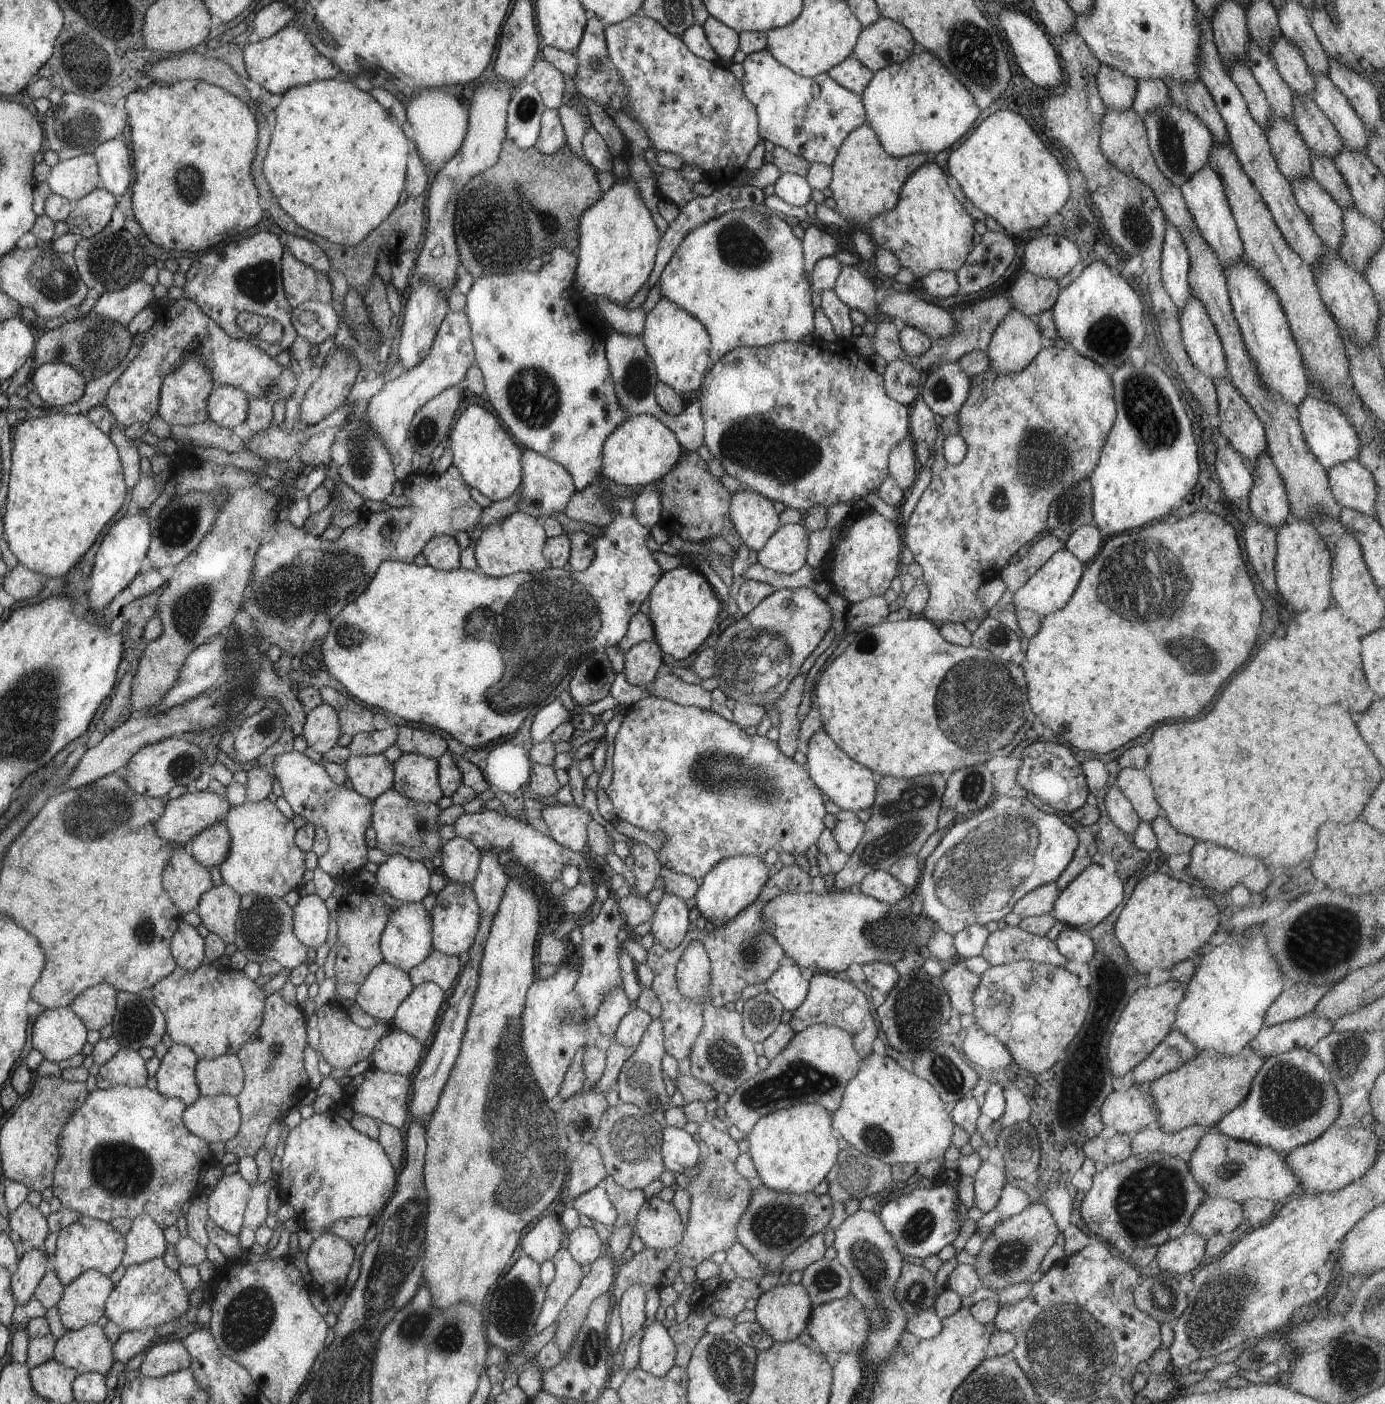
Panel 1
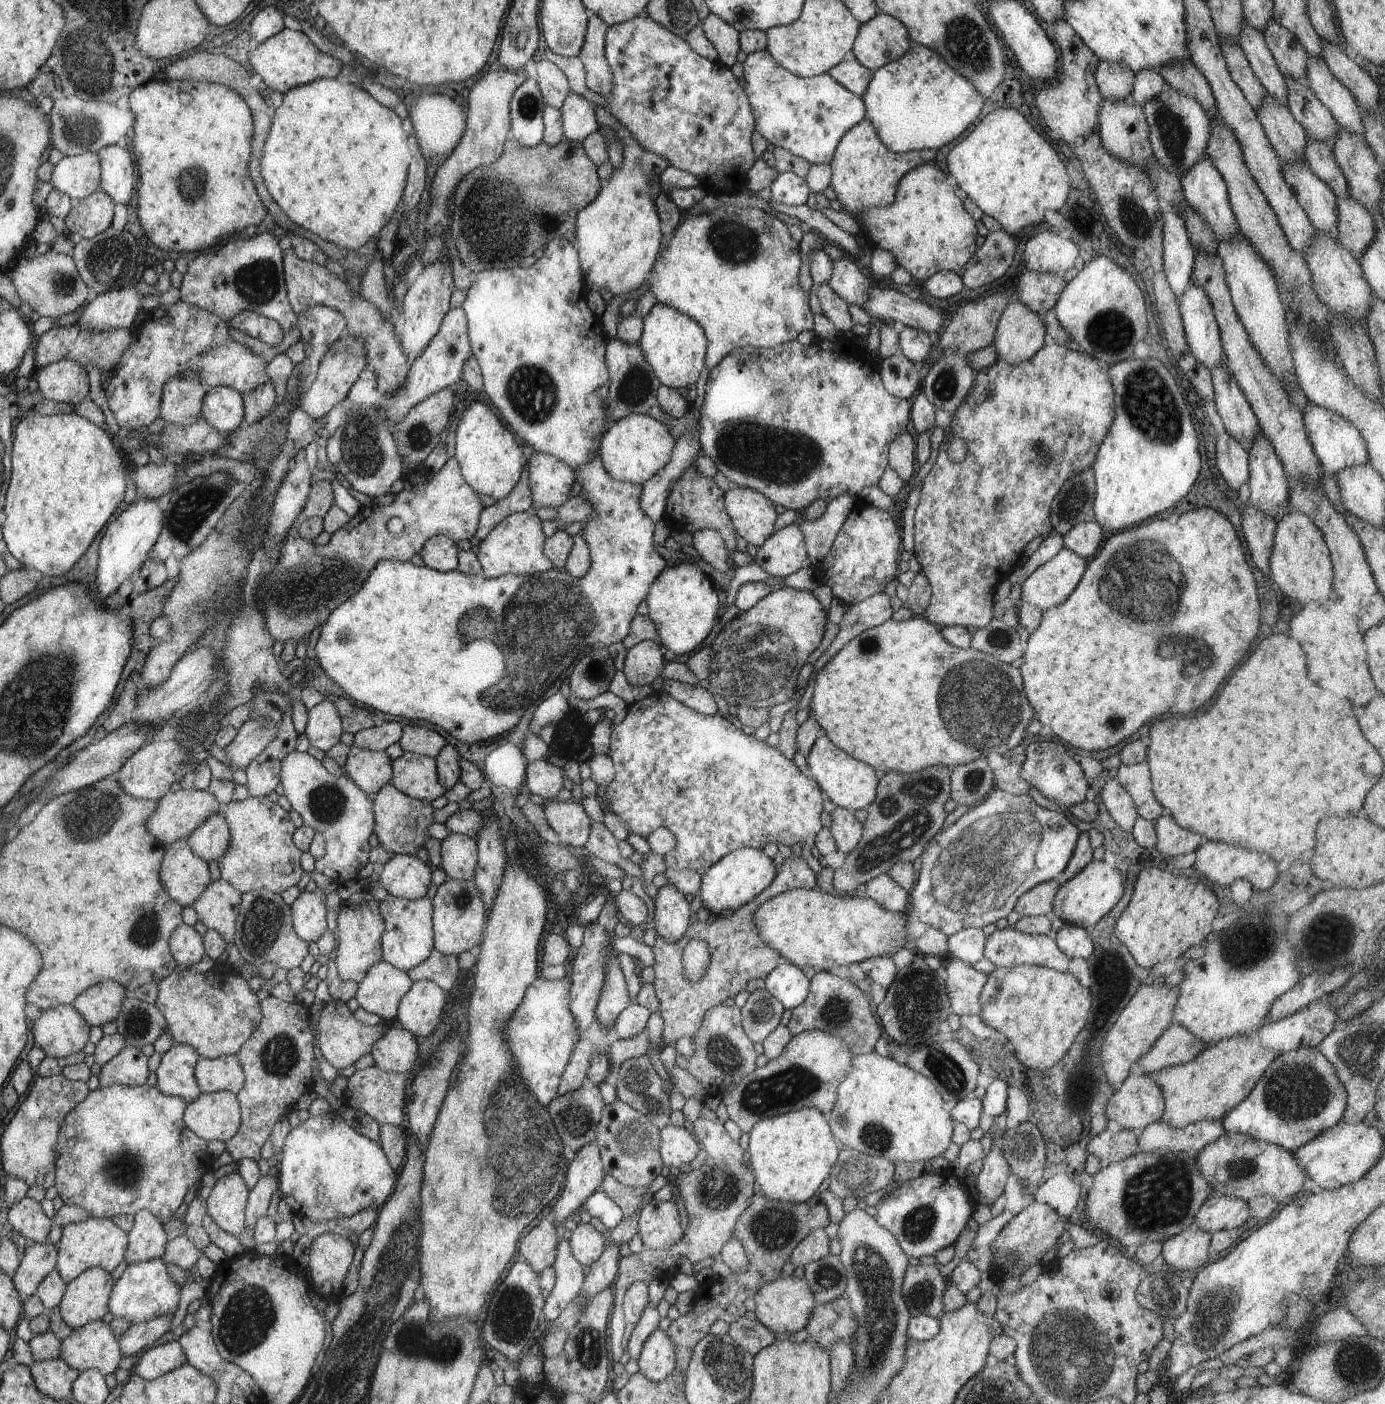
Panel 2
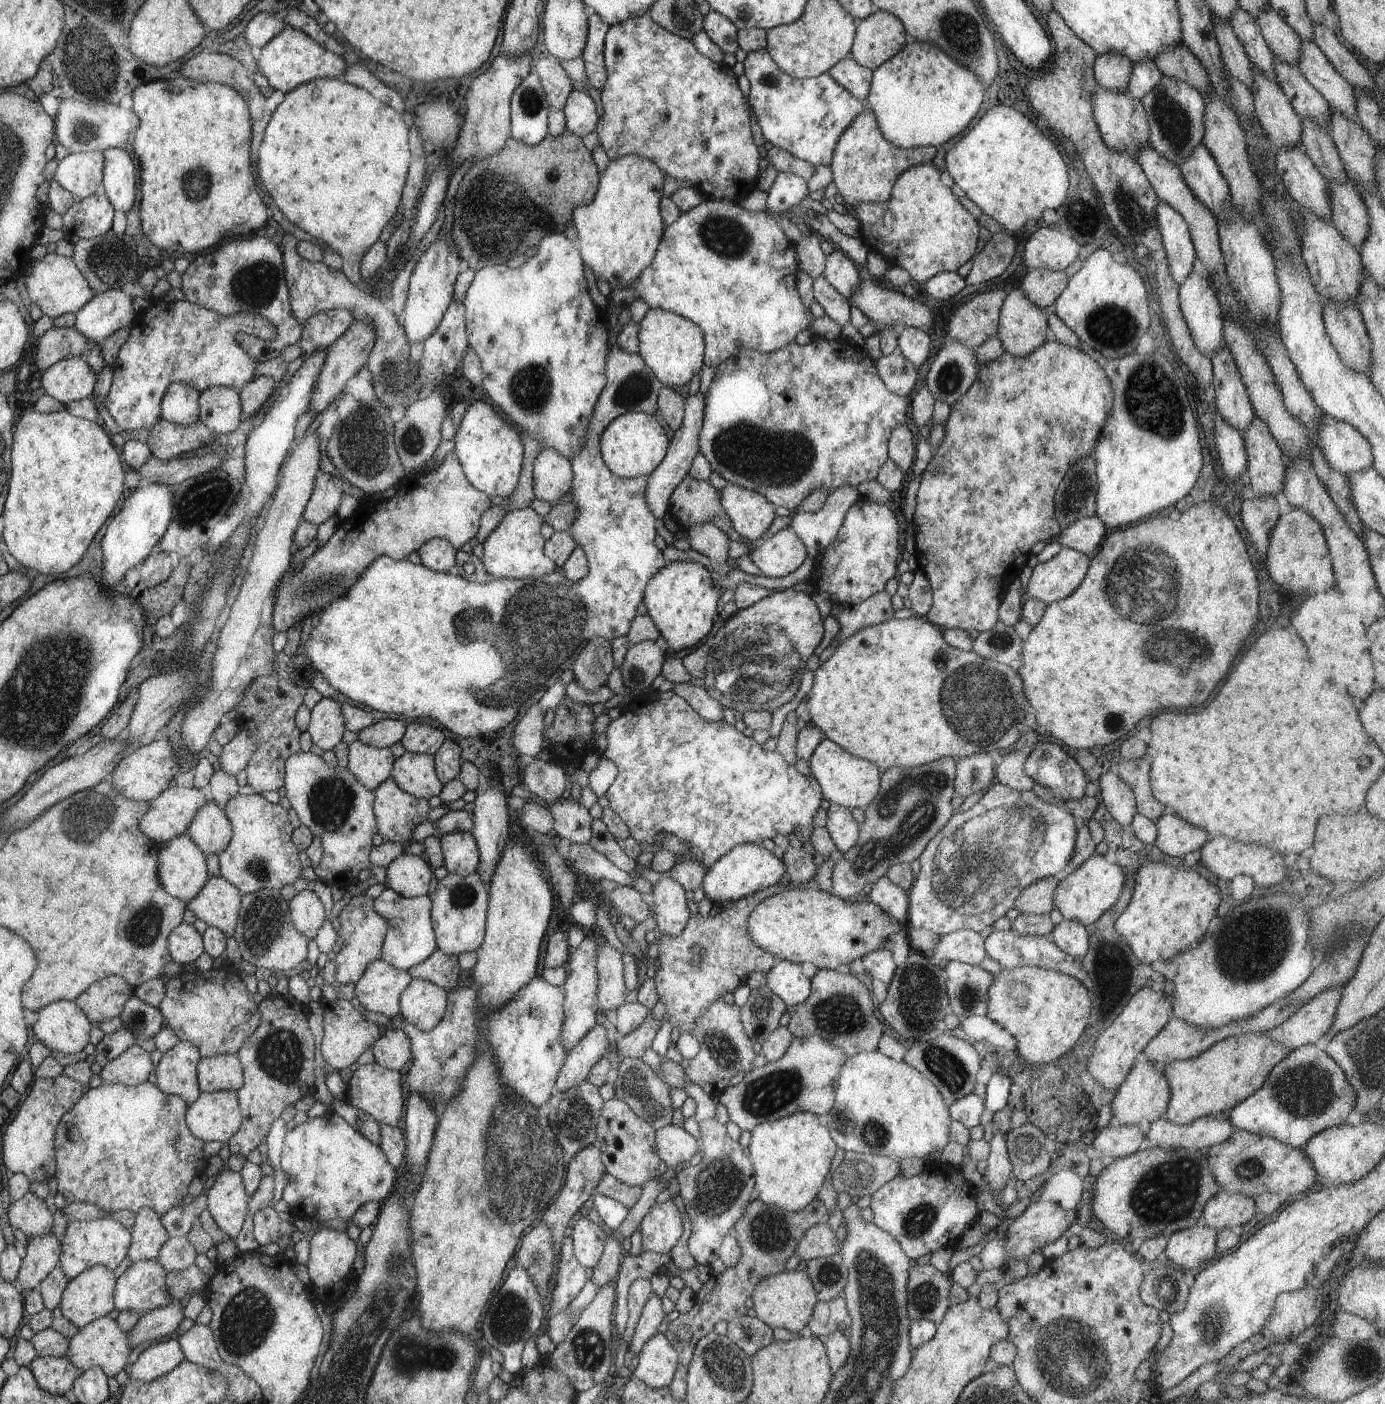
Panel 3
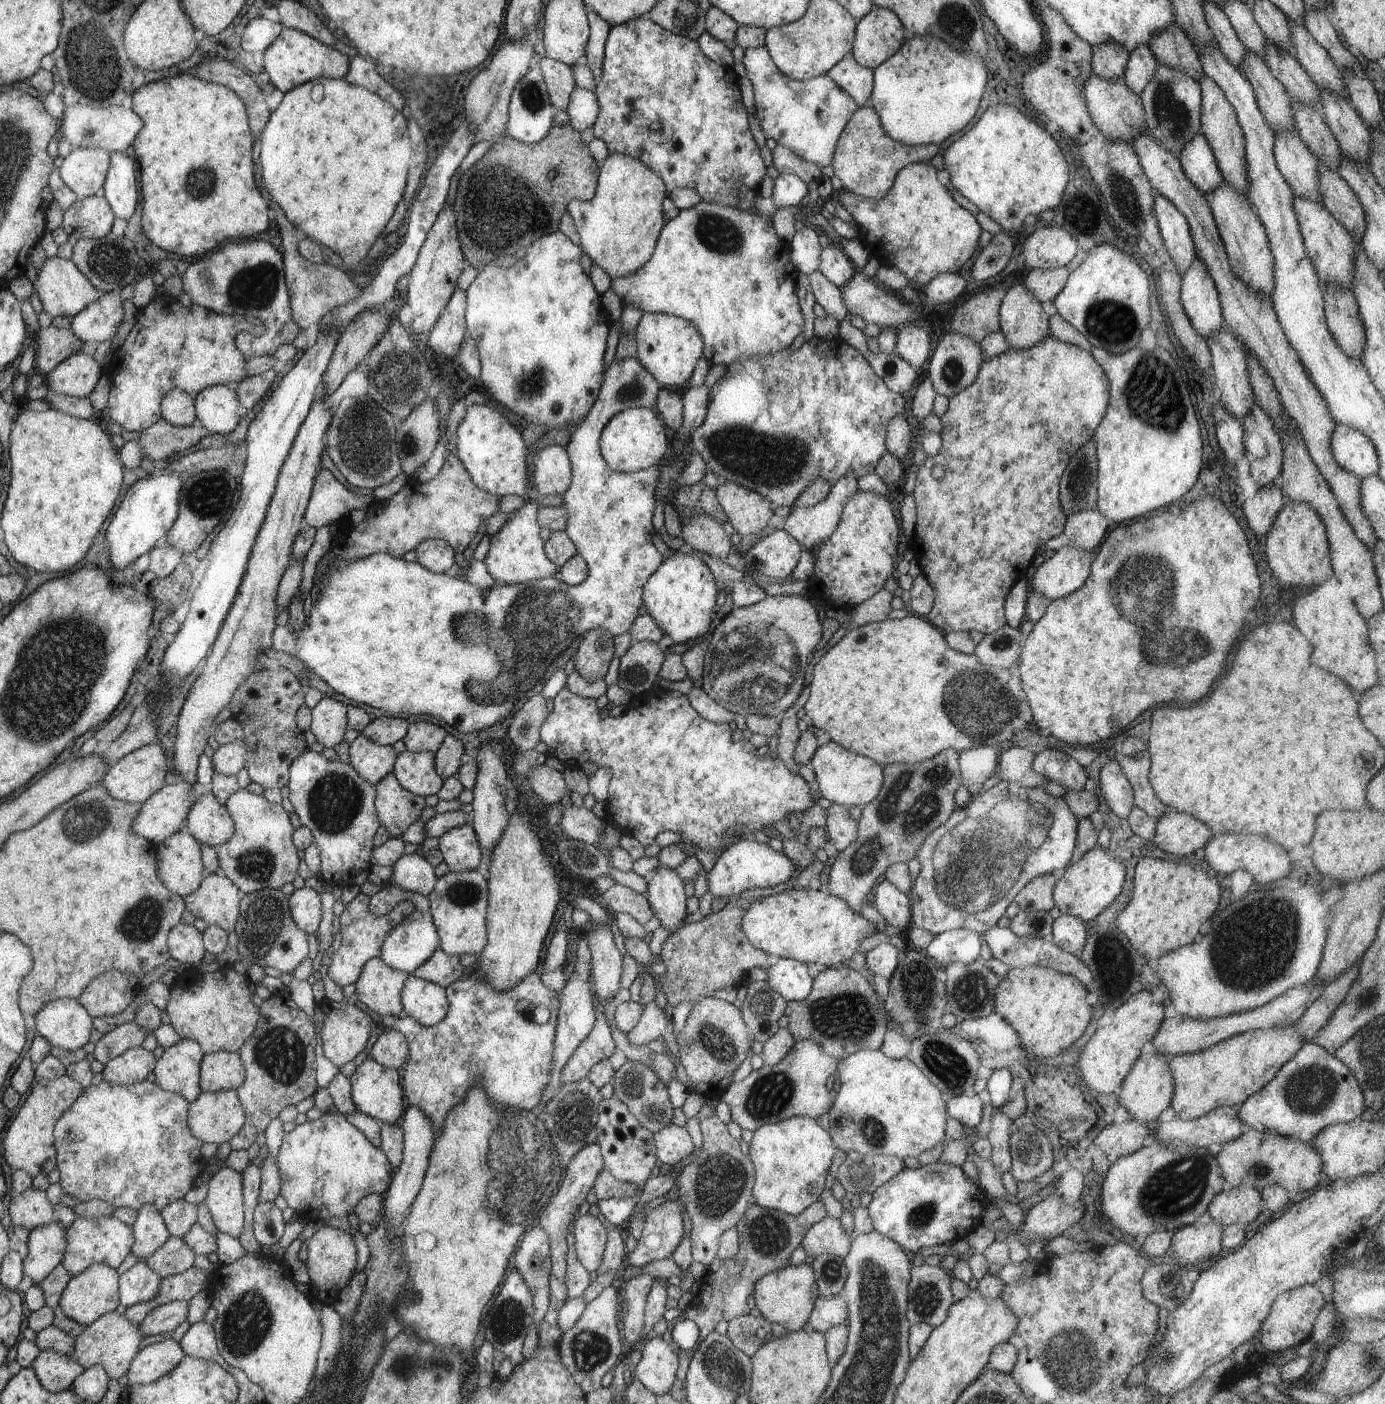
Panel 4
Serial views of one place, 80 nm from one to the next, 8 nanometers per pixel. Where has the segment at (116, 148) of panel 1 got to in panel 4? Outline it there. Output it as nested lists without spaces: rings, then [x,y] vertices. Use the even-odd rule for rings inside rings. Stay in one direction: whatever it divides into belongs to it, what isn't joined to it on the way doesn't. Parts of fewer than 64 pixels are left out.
[[[122,152],[111,154],[111,166],[105,178],[106,200],[120,218],[128,220],[138,208],[138,180],[134,160]]]

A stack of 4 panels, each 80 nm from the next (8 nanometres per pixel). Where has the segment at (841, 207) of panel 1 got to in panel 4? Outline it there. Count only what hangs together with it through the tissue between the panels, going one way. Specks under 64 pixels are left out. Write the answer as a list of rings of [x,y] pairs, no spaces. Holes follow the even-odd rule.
[[[860,107],[842,130],[836,143],[831,167],[834,177],[842,182],[849,193],[880,200],[886,196],[898,171],[914,163],[928,163],[940,150],[940,145],[908,146],[890,138],[882,128],[880,117],[872,107]]]

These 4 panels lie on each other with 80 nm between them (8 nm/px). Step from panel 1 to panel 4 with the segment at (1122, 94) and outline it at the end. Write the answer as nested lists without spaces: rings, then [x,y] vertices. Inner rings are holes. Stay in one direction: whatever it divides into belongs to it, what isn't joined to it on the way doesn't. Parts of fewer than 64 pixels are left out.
[[[1112,41],[1093,46],[1091,69],[1098,78],[1107,81],[1124,78],[1129,52]]]

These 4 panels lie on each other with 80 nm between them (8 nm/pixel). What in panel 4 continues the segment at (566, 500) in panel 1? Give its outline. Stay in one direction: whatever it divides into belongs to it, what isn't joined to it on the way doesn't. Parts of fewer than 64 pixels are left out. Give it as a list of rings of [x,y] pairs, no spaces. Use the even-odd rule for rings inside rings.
[[[563,445],[541,448],[534,456],[534,485],[540,499],[548,494],[565,494],[572,486],[572,460]]]

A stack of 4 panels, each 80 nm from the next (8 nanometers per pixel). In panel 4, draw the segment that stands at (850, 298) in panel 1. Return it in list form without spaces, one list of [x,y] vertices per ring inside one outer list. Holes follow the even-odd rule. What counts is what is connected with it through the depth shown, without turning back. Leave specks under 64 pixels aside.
[[[830,242],[827,248],[821,250],[819,271],[839,289],[846,286],[856,270],[856,266],[852,264],[840,246]]]

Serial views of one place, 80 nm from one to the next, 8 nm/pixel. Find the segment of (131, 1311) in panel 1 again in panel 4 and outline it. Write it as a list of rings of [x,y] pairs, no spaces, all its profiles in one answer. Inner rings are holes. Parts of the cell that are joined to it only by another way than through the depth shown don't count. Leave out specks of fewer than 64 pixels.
[[[138,1261],[121,1276],[121,1303],[124,1308],[153,1301],[161,1288],[162,1277],[145,1261]]]

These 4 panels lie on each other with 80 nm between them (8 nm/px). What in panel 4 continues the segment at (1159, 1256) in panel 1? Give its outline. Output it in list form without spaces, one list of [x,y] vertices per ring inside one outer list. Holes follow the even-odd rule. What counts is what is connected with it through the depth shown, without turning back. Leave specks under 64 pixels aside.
[[[1205,1212],[1194,1224],[1180,1227],[1173,1234],[1173,1259],[1190,1268],[1199,1268],[1202,1262],[1214,1258],[1222,1248],[1223,1228]]]

